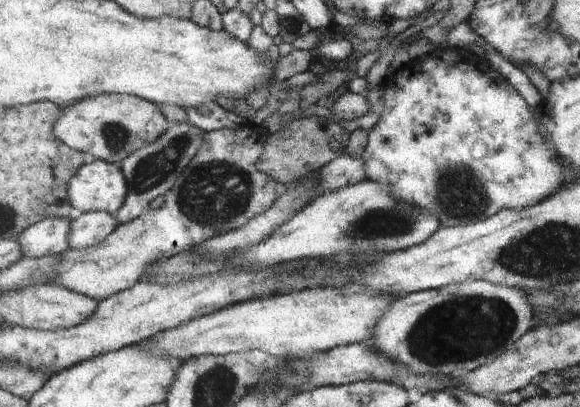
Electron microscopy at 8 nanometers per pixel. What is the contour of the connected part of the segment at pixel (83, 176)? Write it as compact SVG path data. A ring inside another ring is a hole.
M96 159L84 163L71 178L71 203L81 211L106 211L115 216L126 198L128 187L118 165Z

